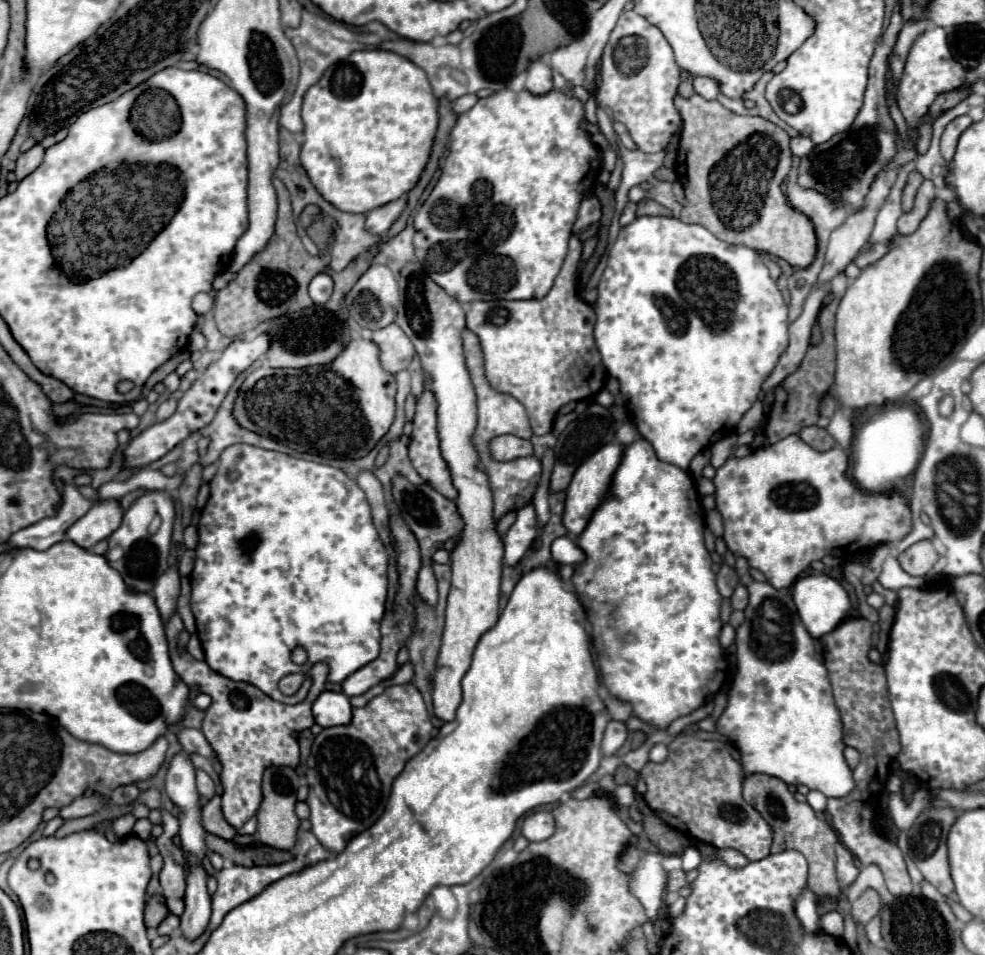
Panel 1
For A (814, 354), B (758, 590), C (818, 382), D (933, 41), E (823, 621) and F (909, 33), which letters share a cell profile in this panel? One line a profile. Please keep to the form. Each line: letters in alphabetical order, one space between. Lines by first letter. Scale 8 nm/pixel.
A C
B
D
E
F

